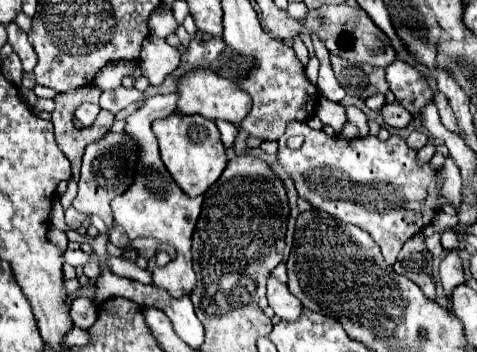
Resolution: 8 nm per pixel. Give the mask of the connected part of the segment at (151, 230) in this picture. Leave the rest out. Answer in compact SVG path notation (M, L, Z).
M157 94L153 98L147 98L145 104L135 110L131 116L125 118L125 136L129 136L135 142L137 150L137 168L133 176L131 188L123 192L121 196L115 196L111 200L115 222L125 230L129 238L155 238L159 242L165 242L175 248L177 256L167 266L159 268L157 274L157 286L165 288L171 296L181 296L181 292L191 292L196 286L196 275L193 270L193 258L191 253L191 234L195 228L195 222L201 212L203 196L187 198L181 188L175 184L171 174L161 162L159 148L155 134L151 130L151 122L155 118L165 118L175 112L177 94Z

